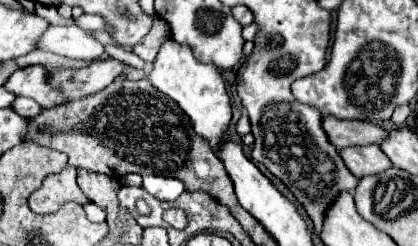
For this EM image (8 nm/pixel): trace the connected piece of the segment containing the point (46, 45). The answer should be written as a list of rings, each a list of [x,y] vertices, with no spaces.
[[[49,26],[37,42],[37,48],[73,60],[97,60],[105,54],[105,46],[77,26]]]

